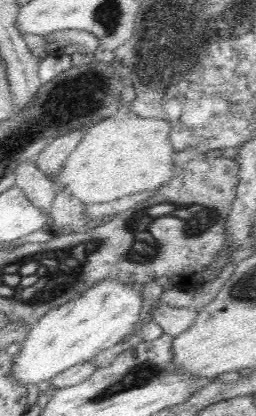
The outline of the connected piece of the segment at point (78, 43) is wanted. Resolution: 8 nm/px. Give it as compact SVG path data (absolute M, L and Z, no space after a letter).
M64 29L58 32L50 33L45 36L46 49L39 57L40 62L46 60L49 56L72 53L96 53L100 49L100 42L96 36L86 31Z

